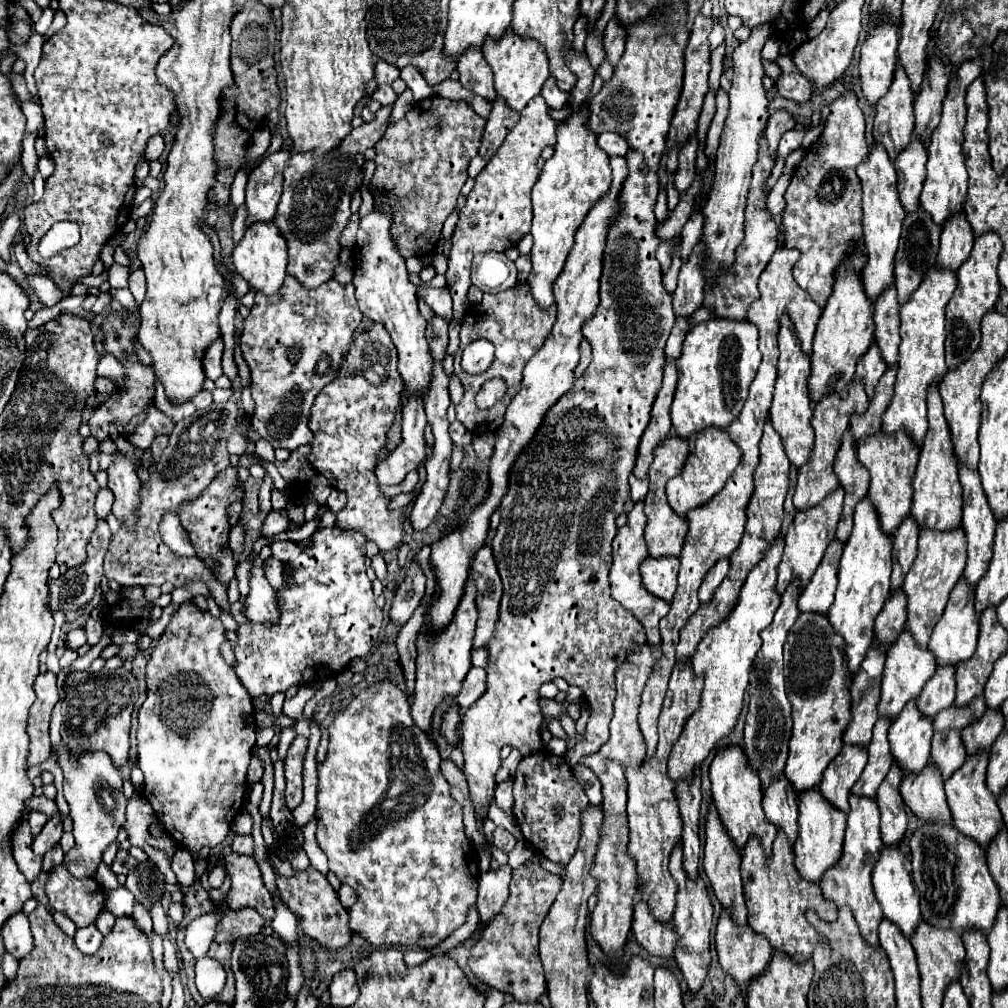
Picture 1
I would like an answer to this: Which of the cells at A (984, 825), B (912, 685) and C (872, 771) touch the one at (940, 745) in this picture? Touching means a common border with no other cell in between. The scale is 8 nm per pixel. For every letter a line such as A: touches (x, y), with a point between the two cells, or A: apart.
A: touches (957, 769)
B: apart
C: apart

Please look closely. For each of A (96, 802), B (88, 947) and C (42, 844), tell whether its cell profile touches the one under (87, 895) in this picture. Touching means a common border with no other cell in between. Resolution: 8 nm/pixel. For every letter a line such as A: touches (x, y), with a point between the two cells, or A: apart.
A: touches (74, 875)
B: touches (86, 925)
C: apart

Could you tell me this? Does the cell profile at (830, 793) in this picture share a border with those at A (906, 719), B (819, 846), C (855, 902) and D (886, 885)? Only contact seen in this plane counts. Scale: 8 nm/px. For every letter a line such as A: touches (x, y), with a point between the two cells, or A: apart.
A: apart
B: touches (829, 802)
C: touches (848, 804)
D: apart

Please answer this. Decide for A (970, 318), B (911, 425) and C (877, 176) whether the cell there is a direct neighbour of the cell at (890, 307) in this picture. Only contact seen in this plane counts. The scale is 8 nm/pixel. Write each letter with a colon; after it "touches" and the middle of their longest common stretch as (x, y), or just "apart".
A: apart
B: touches (899, 335)
C: touches (883, 292)

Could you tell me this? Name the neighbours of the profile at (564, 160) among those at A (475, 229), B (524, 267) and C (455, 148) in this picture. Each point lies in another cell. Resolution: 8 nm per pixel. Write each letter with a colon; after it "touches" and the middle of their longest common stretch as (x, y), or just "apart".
A: touches (531, 202)
B: touches (530, 269)
C: apart

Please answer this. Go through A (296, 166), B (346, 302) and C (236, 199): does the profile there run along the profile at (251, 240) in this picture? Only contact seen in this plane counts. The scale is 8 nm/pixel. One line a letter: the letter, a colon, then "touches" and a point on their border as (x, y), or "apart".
A: touches (285, 243)
B: touches (274, 293)
C: apart

